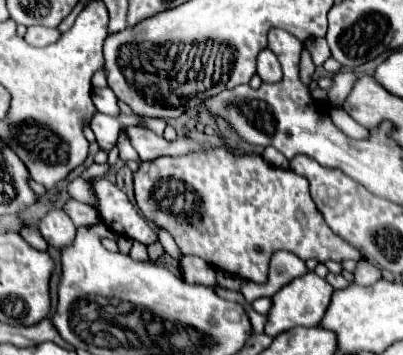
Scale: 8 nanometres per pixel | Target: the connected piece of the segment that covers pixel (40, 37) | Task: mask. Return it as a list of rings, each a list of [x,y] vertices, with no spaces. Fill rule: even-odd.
[[[30,26],[26,30],[26,36],[24,40],[30,44],[30,46],[48,46],[52,42],[56,42],[60,38],[60,32],[54,28],[42,28],[42,26]]]

